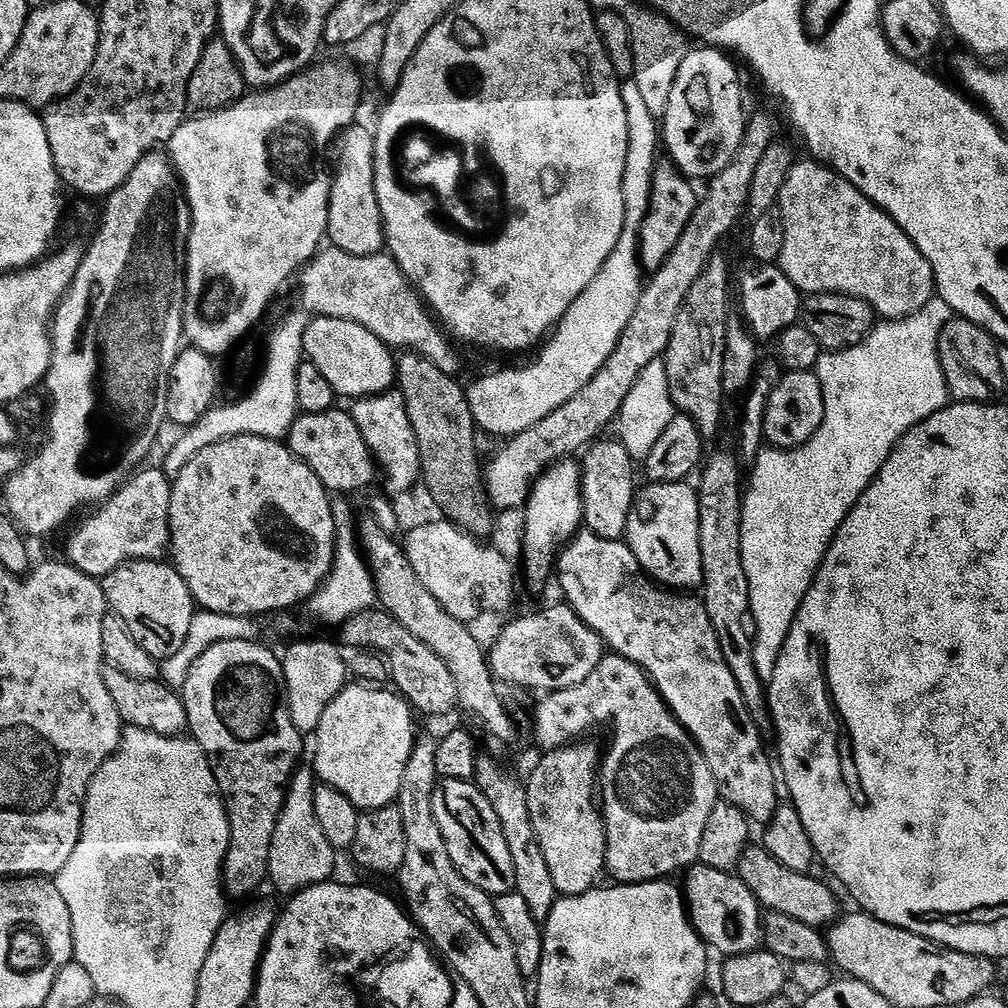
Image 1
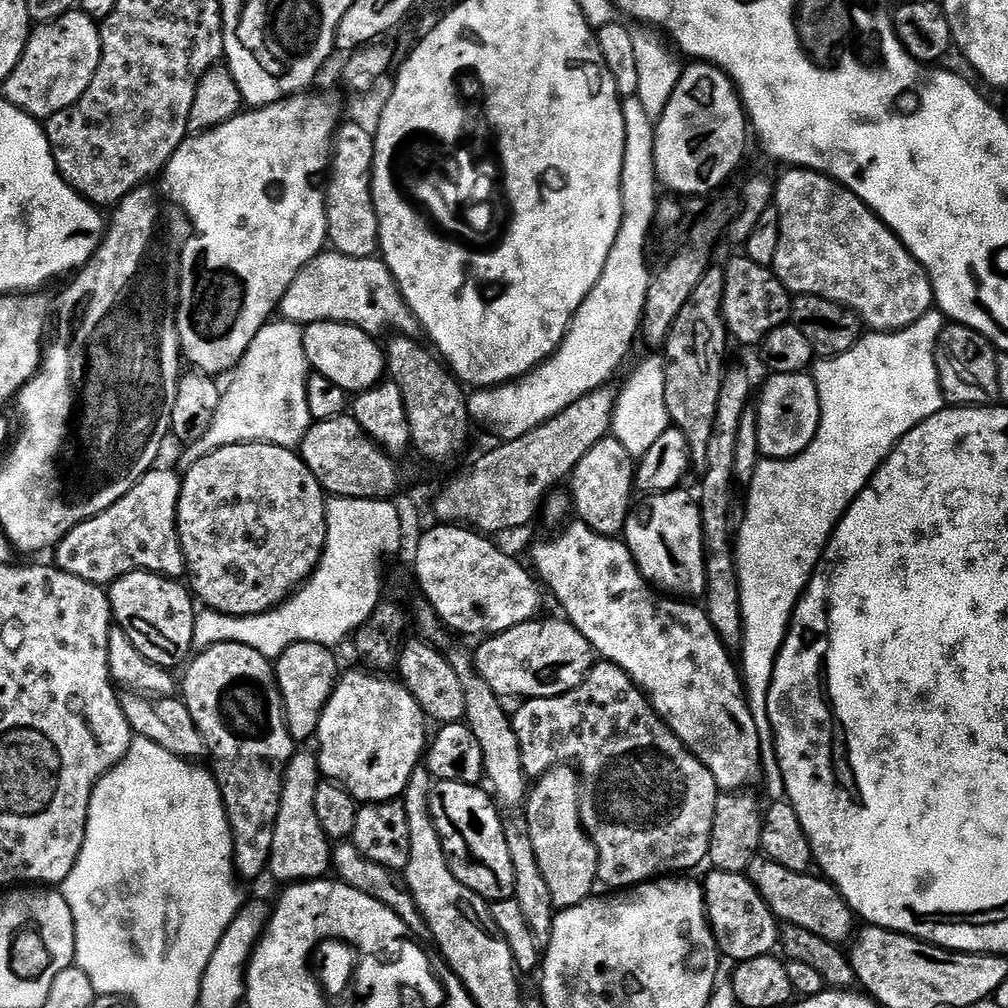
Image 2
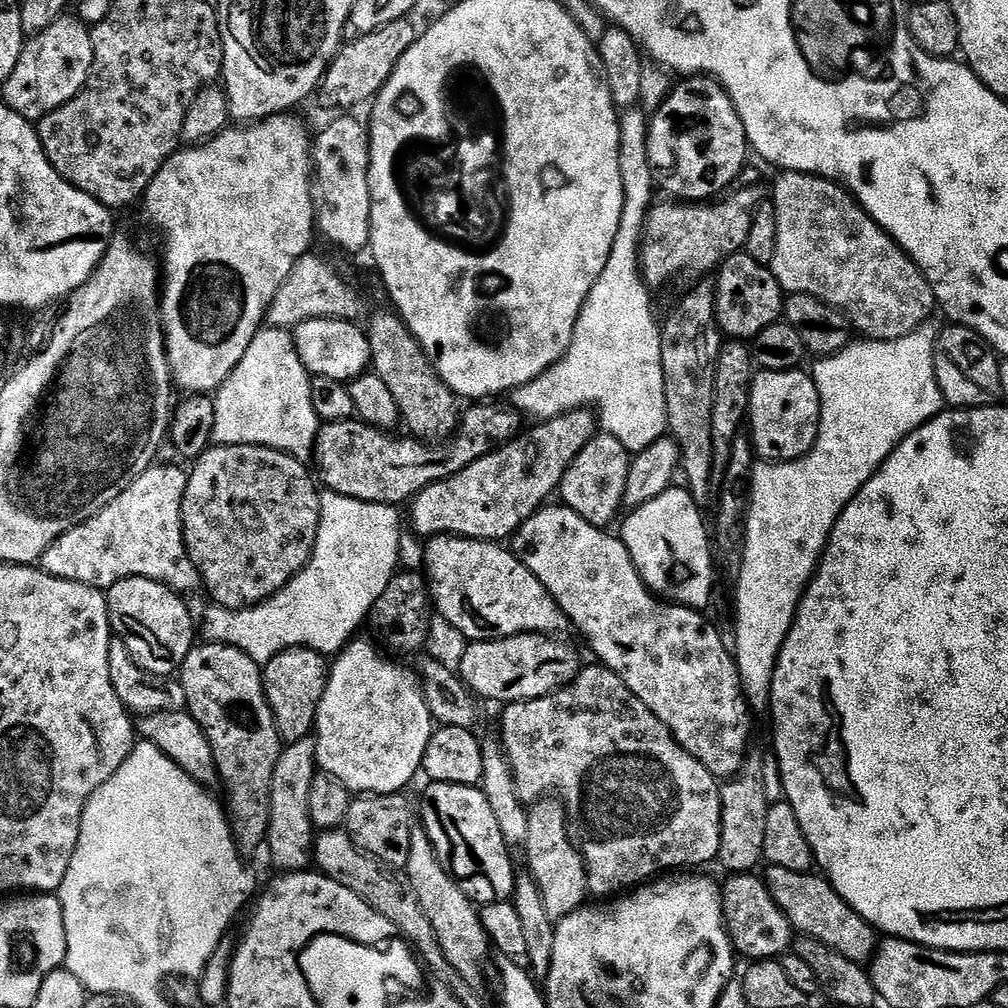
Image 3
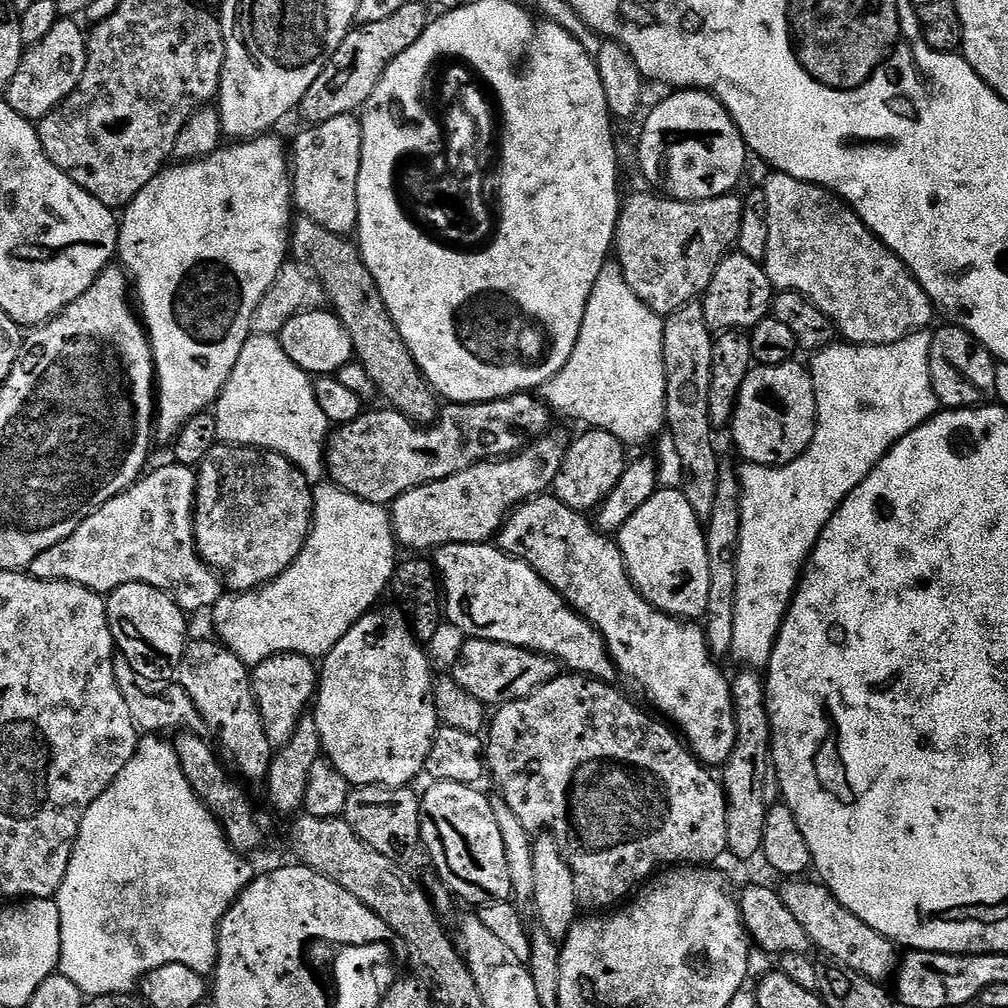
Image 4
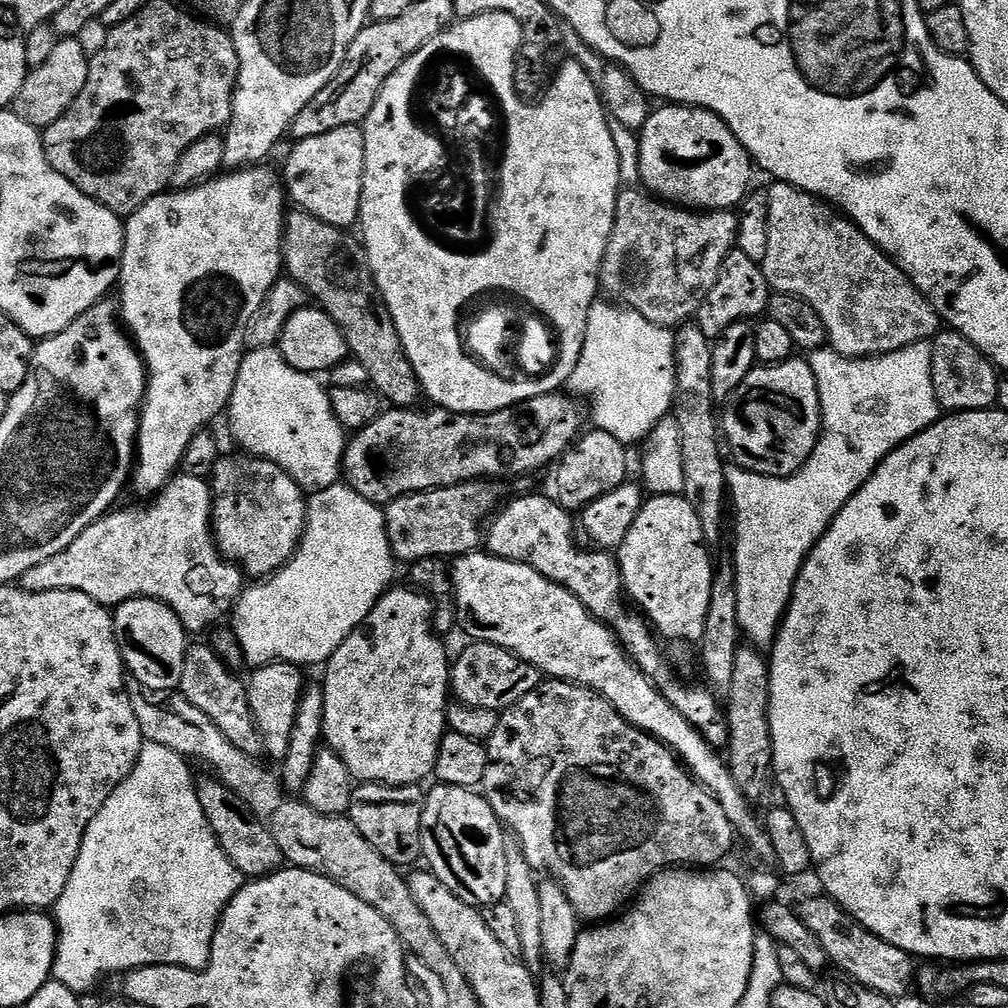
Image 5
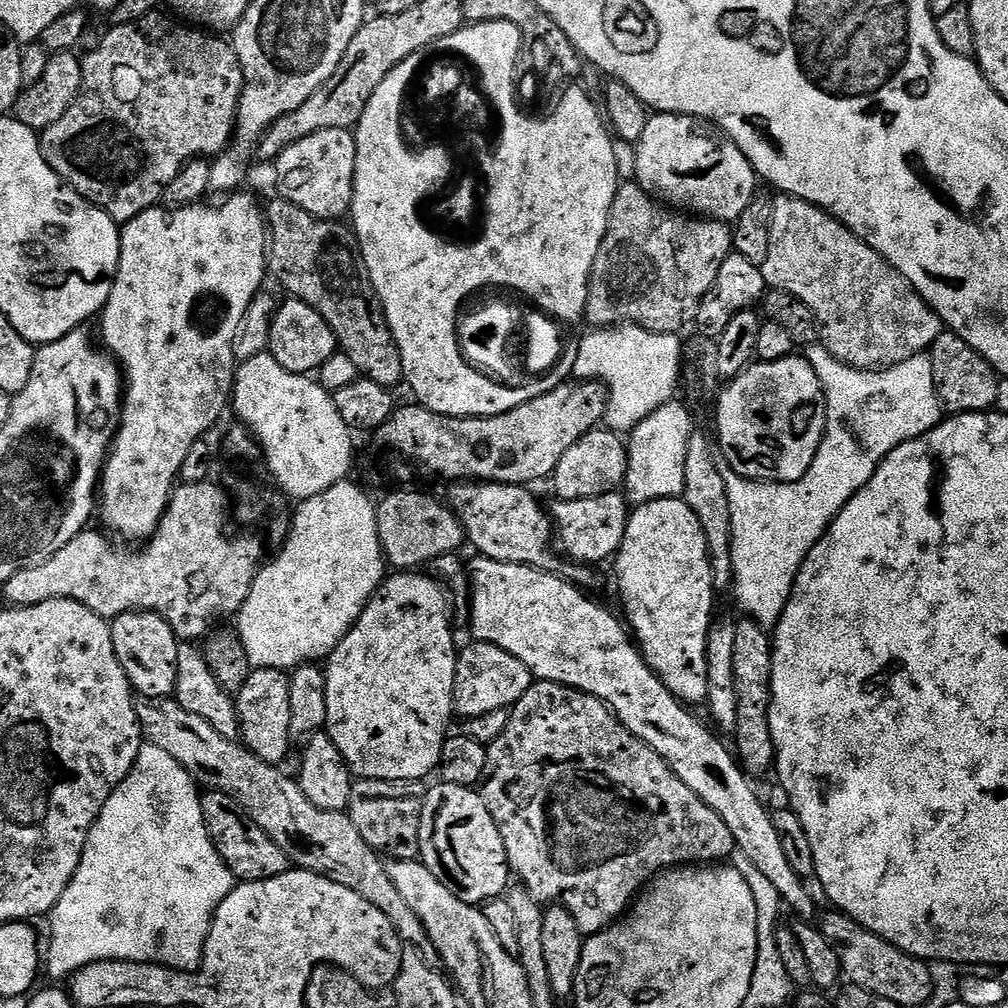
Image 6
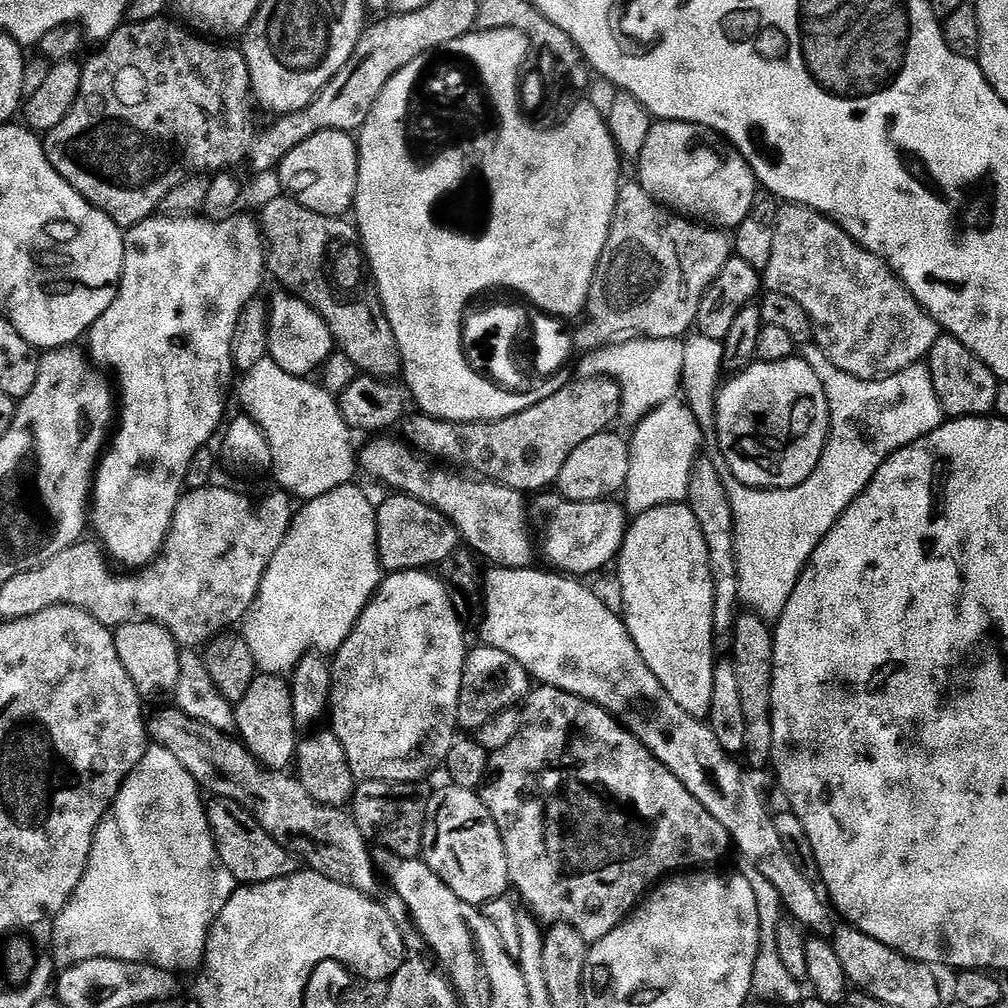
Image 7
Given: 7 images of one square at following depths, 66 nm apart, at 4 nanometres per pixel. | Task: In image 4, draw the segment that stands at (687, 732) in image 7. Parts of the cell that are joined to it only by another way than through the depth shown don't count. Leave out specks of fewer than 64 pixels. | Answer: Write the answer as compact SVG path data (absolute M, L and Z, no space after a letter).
M495 543L447 544L435 549L434 563L442 585L442 608L446 620L465 637L474 640L502 642L510 646L553 656L565 669L576 674L593 676L595 680L609 682L617 679L618 673L608 648L600 633L545 582L524 560L516 560Z

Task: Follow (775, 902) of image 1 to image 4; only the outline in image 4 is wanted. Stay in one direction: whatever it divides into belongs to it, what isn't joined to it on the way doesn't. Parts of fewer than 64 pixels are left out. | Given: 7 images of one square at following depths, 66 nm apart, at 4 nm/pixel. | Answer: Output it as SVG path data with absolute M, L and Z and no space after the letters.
M792 878L785 888L779 889L782 902L786 902L786 910L794 914L794 919L806 930L813 945L825 952L829 961L841 964L844 968L854 970L866 978L884 982L895 973L898 967L898 948L891 944L878 930L870 930L862 918L850 914L829 888L809 878Z

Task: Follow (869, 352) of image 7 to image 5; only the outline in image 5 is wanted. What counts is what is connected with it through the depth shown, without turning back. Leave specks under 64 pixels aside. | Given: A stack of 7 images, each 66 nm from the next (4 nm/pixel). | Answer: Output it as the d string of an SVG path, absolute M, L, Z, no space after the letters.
M779 182L773 183L767 189L768 205L770 206L770 243L766 246L766 258L762 265L766 278L768 279L769 289L776 292L785 292L788 296L797 296L805 300L822 318L822 322L828 331L828 338L832 351L842 354L843 356L885 356L894 350L902 350L906 346L914 346L923 340L931 341L936 333L941 331L942 317L936 313L934 306L928 302L924 295L912 284L910 277L898 267L896 262L885 254L858 225L852 223L847 216L841 214L833 205L823 201L819 196L812 196L808 192L803 192L800 188L795 188L789 184Z

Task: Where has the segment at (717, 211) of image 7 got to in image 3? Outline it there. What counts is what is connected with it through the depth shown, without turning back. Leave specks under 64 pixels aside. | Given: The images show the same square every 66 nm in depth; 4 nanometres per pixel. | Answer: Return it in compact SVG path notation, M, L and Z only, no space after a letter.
M703 74L685 80L688 81L678 85L656 113L651 113L648 161L659 191L661 188L669 192L669 197L680 202L708 202L737 183L735 180L750 157L750 145L728 91Z

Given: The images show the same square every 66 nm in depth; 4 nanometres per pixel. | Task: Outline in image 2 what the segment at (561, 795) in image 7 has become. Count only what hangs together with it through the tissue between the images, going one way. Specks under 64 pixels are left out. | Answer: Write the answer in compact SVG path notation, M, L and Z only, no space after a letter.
M607 662L593 663L587 678L574 690L570 690L566 694L558 694L554 698L524 700L521 705L521 708L516 713L513 711L510 717L520 747L521 766L525 777L539 778L557 766L577 766L576 764L584 764L586 771L597 772L598 775L604 776L604 789L600 792L600 816L587 817L586 820L586 831L592 838L592 845L596 848L598 880L601 885L609 884L609 889L623 890L665 874L687 873L689 871L687 868L696 868L700 863L703 865L707 861L714 820L714 806L718 795L714 774L710 774L710 770L706 770L706 766L702 766L700 759L693 752L688 751L684 747L684 743L664 725L663 720L656 715L651 704L645 700L644 693L637 688L633 680L621 668Z

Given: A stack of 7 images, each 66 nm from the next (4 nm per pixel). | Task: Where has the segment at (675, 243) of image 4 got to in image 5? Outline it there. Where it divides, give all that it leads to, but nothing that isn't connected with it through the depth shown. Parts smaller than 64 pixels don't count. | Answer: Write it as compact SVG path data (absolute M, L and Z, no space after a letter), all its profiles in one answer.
M621 191L616 200L616 217L612 233L606 246L604 261L600 267L600 288L609 301L625 308L632 308L642 318L663 328L675 329L695 317L700 303L710 294L722 262L736 248L736 231L738 216L735 211L702 212L685 210L667 202L661 202L651 194Z

